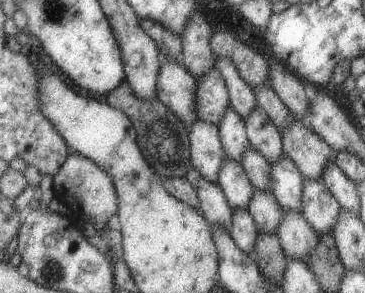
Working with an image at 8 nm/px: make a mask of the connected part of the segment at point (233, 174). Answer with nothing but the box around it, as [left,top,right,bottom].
[216,156,254,210]

